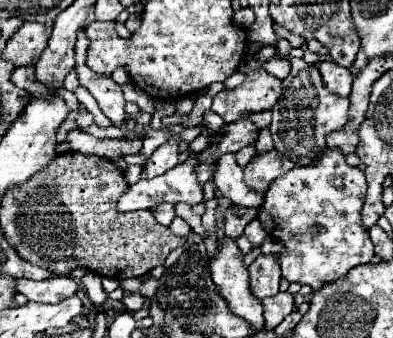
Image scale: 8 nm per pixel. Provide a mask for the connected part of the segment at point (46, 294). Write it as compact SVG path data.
M53 276L45 282L33 282L33 280L21 280L17 284L17 292L27 296L27 300L33 302L47 302L57 304L69 296L73 296L77 290L77 284L69 276Z

